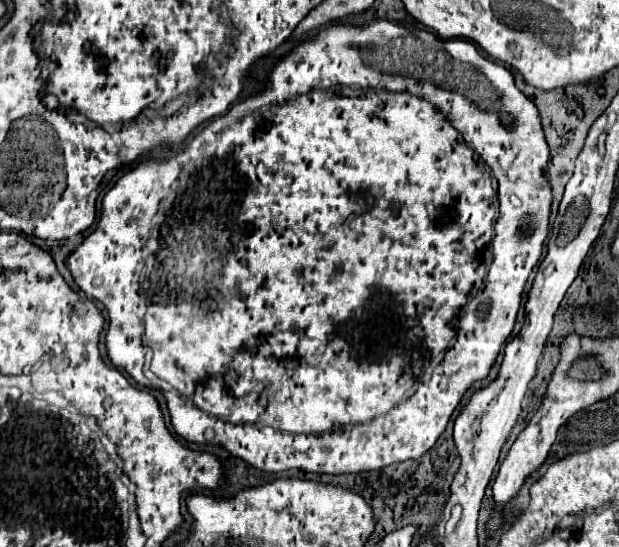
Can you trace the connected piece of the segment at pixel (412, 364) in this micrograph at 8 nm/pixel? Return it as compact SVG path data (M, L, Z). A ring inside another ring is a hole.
M377 20L377 22L371 22L371 24L367 24L367 26L363 26L363 28L353 28L353 26L331 26L331 28L327 28L327 30L323 30L323 32L321 32L321 34L319 34L319 36L315 36L315 38L311 38L311 40L307 40L307 42L303 42L303 44L299 44L299 46L297 46L297 48L295 48L295 50L293 50L293 52L291 52L291 54L287 54L287 56L285 56L285 58L283 58L283 60L281 60L281 62L279 62L279 64L277 64L277 66L274 66L274 67L273 67L273 68L272 68L272 69L271 69L271 72L270 72L270 75L269 75L269 78L268 78L268 82L267 82L267 83L266 83L266 86L265 86L265 90L263 90L263 92L261 92L261 94L257 94L257 96L249 96L249 98L245 98L245 102L241 102L241 104L237 104L237 106L231 106L231 108L229 108L229 110L227 110L227 111L226 111L226 112L225 112L225 113L224 113L224 114L223 114L223 116L218 116L218 117L216 117L216 118L214 118L214 120L211 120L211 121L210 121L210 122L209 122L209 123L208 123L208 124L207 124L207 125L206 125L206 127L205 127L205 130L202 130L202 131L201 131L201 132L200 132L200 133L199 133L199 134L198 134L198 135L196 135L196 136L195 136L195 137L194 137L194 138L193 138L193 142L190 142L190 143L187 143L187 146L183 146L183 147L182 147L182 146L181 146L181 147L180 147L180 148L179 148L179 149L173 149L173 150L172 150L172 151L171 151L171 153L172 153L172 156L170 156L170 157L167 157L167 158L163 158L163 159L156 159L156 158L148 158L148 159L146 159L146 160L143 160L143 161L141 161L141 164L139 164L139 166L137 166L137 168L135 168L135 170L131 170L131 172L127 172L127 174L125 174L125 176L121 176L121 178L119 178L119 180L117 180L117 184L115 184L115 186L113 186L113 188L111 188L111 190L109 190L109 192L107 192L107 194L105 194L105 198L103 198L103 212L101 212L101 220L99 220L99 224L97 224L97 230L95 230L95 232L93 232L93 234L89 234L89 236L87 236L87 238L85 238L85 242L83 242L83 244L81 244L81 246L79 246L79 248L77 248L77 250L75 250L75 252L73 252L73 254L71 254L71 256L69 256L69 270L71 270L71 274L73 274L73 280L75 280L75 284L77 284L77 286L79 286L79 288L81 288L81 290L83 290L83 292L85 292L85 294L87 294L87 296L89 296L89 298L95 298L95 300L101 300L101 302L103 302L103 304L105 304L105 308L107 308L107 312L109 312L109 330L107 330L107 356L109 356L109 360L111 360L111 362L113 362L113 364L115 364L115 366L117 366L117 368L123 368L123 370L127 370L127 372L129 372L129 374L131 374L131 376L133 376L133 378L135 378L135 380L137 380L137 382L139 382L139 384L145 384L145 386L147 386L147 384L149 384L149 380L147 380L147 376L145 376L145 374L143 374L143 366L145 366L145 356L147 356L147 346L149 346L149 348L151 348L151 350L153 350L153 360L151 360L151 372L153 372L153 374L157 374L157 376L159 376L159 378L161 378L161 380L165 380L165 382L167 382L167 384L171 384L171 392L165 392L165 398L167 398L167 406L169 406L169 414L171 414L171 424L173 424L173 428L175 428L175 432L177 432L177 434L179 434L179 436L181 436L181 438L185 438L185 440L189 440L189 442L199 442L199 444L223 444L223 446L225 446L225 448L227 448L227 450L229 450L229 452L231 452L231 454L233 454L233 456L239 456L239 458L243 458L243 460L245 460L245 462L247 462L247 464L251 464L251 466L255 466L255 468L259 468L259 470L267 470L267 472L283 472L283 470L291 470L291 468L299 468L299 470L305 470L305 472L315 472L315 474L347 474L347 473L359 473L359 472L361 472L361 470L377 470L377 468L383 468L383 466L389 466L389 464L393 464L393 462L403 462L403 460L413 460L413 458L419 458L419 456L421 456L421 454L425 454L425 452L427 452L427 450L429 450L429 448L431 448L431 446L433 446L433 444L435 444L435 440L437 440L437 438L439 438L439 436L441 436L441 432L443 432L443 430L445 430L445 426L447 426L447 422L449 422L449 416L451 416L451 414L453 414L453 410L455 410L455 408L457 408L457 404L459 404L459 400L461 400L461 396L463 396L463 394L465 394L465 390L467 390L467 388L469 388L469 386L471 386L471 384L473 384L473 382L477 382L477 380L481 380L481 378L485 378L485 376L487 376L487 374L489 374L489 370L491 370L491 366L493 366L493 362L495 362L495 358L497 358L497 354L499 354L499 350L501 350L501 348L503 348L503 344L505 344L505 340L507 340L507 338L509 338L509 334L511 334L511 330L513 330L513 326L515 326L515 318L517 318L517 310L519 310L519 304L521 304L521 292L523 292L523 290L525 290L525 284L527 284L527 278L529 278L529 272L531 272L531 268L533 268L533 266L535 266L535 264L537 264L537 260L539 260L539 256L541 256L541 250L543 250L543 240L545 240L545 238L547 238L547 230L549 230L549 212L551 212L551 198L553 198L553 196L551 196L551 186L549 186L549 180L547 180L547 160L549 160L549 146L547 146L547 142L545 142L545 136L543 136L543 130L541 130L541 120L539 120L539 114L537 114L537 108L535 108L535 104L533 104L533 102L531 102L531 100L529 100L529 98L527 98L527 96L525 96L525 94L521 94L521 92L519 92L519 90L517 90L517 86L515 86L515 80L513 80L513 74L511 74L511 72L509 72L509 70L507 70L507 68L505 68L505 66L501 66L501 64L497 64L497 62L491 62L491 60L487 60L487 58L485 58L485 56L483 56L483 54L481 54L481 52L477 52L477 46L475 46L475 44L471 44L471 42L469 42L469 40L449 40L449 42L445 42L445 48L447 48L447 54L445 54L445 50L443 50L443 42L435 42L435 34L433 34L433 32L427 32L427 30L423 30L423 32L419 32L419 34L413 34L413 32L411 32L411 30L407 30L407 28L401 28L401 26L397 26L397 24L393 24L393 22L387 22L387 20ZM385 50L415 50L415 52L405 52L405 54L397 54L397 56L401 56L401 66L399 66L399 58L397 58L397 70L395 70L395 66L393 66L393 64L389 64L389 66L385 66L385 60L383 60L383 56L385 56L385 54L383 54L383 52L385 52ZM427 70L435 70L435 78L427 78ZM437 82L439 82L439 84L441 84L441 86L443 86L443 84L445 84L445 86L455 86L455 88L459 88L459 92L463 92L463 94L465 94L465 96L463 96L463 94L459 94L459 92L455 92L455 90L447 90L447 88L441 88L441 86L437 86ZM501 114L509 114L509 116L513 116L513 122L511 122L511 124L503 124L503 122L501 122ZM491 178L497 178L497 182L499 182L499 190L497 190L497 198L499 198L499 202L495 202L495 200L493 200L493 186L491 186ZM145 244L147 244L147 256L145 256L145 268L143 268L143 258L141 258L141 250L143 250L143 246L145 246ZM141 268L143 268L143 274L141 274L141 294L143 294L143 296L145 296L145 302L147 302L147 306L145 306L145 302L143 302L143 300L141 300L141 298L139 298L139 272L141 272ZM429 304L431 304L431 310L435 310L435 318L415 318L415 322L413 322L413 326L409 326L409 322L411 322L411 318L409 318L409 316L417 316L417 314L423 314L423 312L429 312ZM191 306L193 306L193 312L195 312L195 310L199 310L199 308L201 308L201 310L205 310L205 312L203 312L203 314L193 314L193 312L191 312ZM143 314L145 314L145 344L147 344L147 346L143 346L143 340L141 340L141 338L143 338ZM437 358L441 358L441 362L439 362L439 364L437 364L437 366L435 366L435 360L437 360Z

